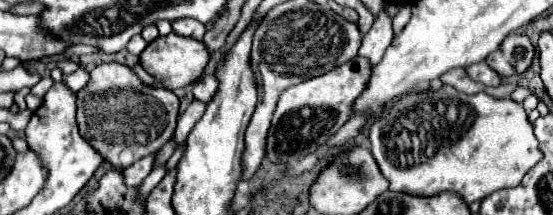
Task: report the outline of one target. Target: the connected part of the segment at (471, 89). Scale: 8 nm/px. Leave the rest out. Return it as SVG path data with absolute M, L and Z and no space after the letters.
M459 68L459 70L449 70L447 74L441 76L441 82L443 82L443 84L451 84L451 86L455 86L459 92L465 92L465 94L477 94L477 92L485 90L483 84L477 84L477 82L473 82L471 78L467 78L467 72L465 72L463 68Z

